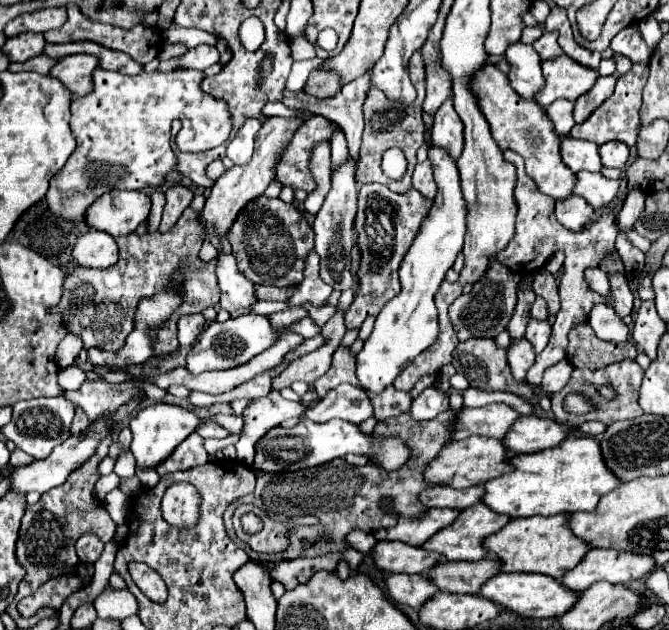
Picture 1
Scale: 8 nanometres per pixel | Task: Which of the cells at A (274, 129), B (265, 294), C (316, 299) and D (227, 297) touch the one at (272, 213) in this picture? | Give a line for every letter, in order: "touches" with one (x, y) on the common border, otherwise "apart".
A: touches (240, 210)
B: touches (275, 286)
C: touches (303, 266)
D: touches (241, 272)

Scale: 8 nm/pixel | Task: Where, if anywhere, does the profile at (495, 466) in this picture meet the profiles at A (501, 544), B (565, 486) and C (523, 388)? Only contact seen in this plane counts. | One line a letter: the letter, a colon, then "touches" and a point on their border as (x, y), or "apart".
A: apart
B: touches (503, 471)
C: apart

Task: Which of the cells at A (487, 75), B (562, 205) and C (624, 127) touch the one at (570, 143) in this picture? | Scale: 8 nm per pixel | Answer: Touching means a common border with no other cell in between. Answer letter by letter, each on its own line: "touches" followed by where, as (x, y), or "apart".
A: touches (562, 160)
B: apart
C: touches (584, 140)

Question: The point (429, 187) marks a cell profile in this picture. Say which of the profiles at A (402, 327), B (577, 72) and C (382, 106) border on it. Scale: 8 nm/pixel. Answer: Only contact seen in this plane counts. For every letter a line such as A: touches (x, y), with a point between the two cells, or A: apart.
A: touches (434, 177)
B: apart
C: touches (412, 174)

